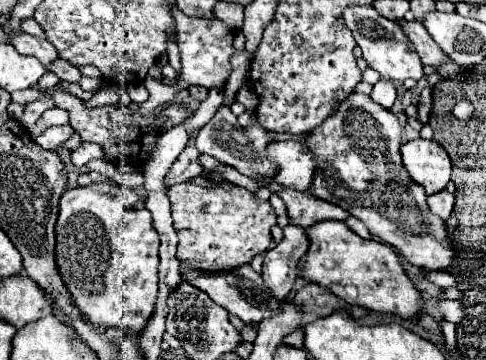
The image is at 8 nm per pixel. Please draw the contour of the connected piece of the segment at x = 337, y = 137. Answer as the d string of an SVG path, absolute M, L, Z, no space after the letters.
M351 94L351 98L347 98L347 102L343 102L343 106L339 106L339 110L327 118L323 126L319 126L319 130L313 130L307 136L307 146L317 162L317 172L309 192L359 218L369 228L373 238L395 248L409 264L427 272L449 272L455 266L455 244L445 230L445 222L431 214L425 200L425 190L415 186L403 170L403 162L399 160L401 132L403 128L393 112L381 108L365 94Z

